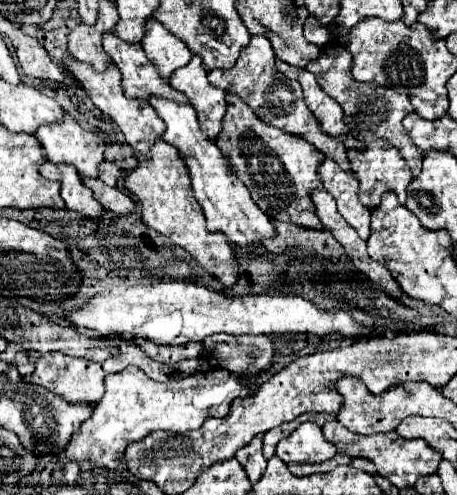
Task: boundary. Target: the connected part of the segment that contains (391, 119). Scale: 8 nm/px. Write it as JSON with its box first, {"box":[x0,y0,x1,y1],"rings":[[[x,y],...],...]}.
{"box":[305,45,423,176],"rings":[[[327,45],[321,49],[319,58],[311,60],[305,68],[309,72],[313,72],[317,76],[317,82],[321,84],[321,88],[341,104],[343,112],[345,112],[345,124],[349,126],[349,132],[363,140],[365,144],[369,144],[371,140],[375,140],[377,136],[385,136],[385,140],[389,140],[395,148],[399,148],[401,156],[405,156],[413,176],[419,174],[421,168],[421,160],[423,154],[419,152],[419,148],[411,142],[411,136],[407,134],[407,130],[403,128],[403,118],[405,114],[413,112],[409,96],[407,94],[399,94],[393,92],[391,88],[383,88],[377,84],[369,84],[369,82],[355,82],[353,74],[351,74],[352,55],[341,45]]]}

